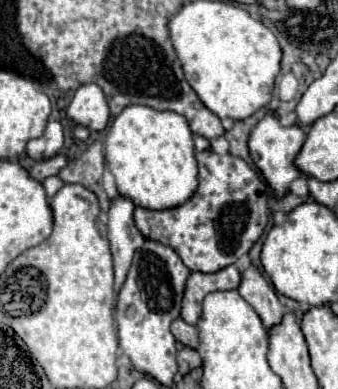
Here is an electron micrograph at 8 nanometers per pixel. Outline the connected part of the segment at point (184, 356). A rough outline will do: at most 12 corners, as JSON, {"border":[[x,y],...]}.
{"border":[[183,347],[177,353],[181,373],[201,365],[201,357],[195,349]]}

